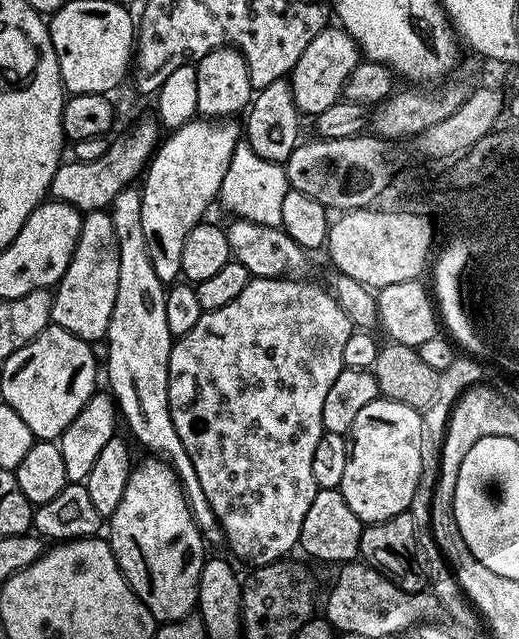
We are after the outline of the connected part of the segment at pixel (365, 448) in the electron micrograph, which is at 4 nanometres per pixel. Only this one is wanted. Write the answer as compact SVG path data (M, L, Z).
M381 397L373 399L364 405L364 409L360 409L360 413L356 413L356 421L352 421L352 429L348 432L350 456L342 467L340 490L344 501L348 501L348 509L352 509L363 524L382 523L409 508L412 493L416 493L416 485L420 481L421 424L419 408L400 405L400 401Z

